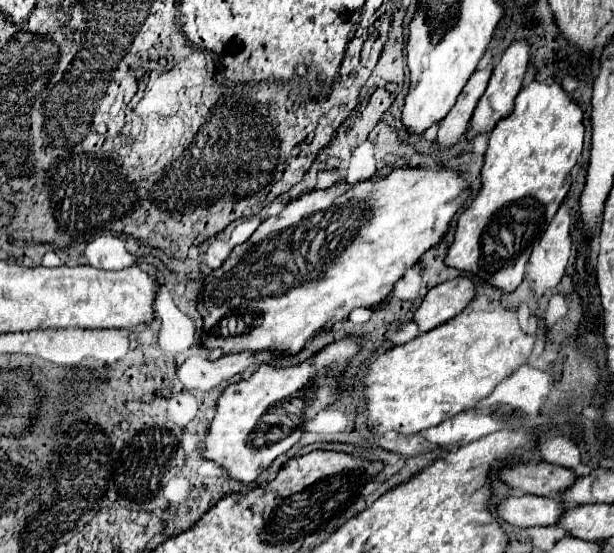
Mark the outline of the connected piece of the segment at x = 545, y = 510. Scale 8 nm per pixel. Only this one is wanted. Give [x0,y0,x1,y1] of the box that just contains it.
[497,496,563,528]

